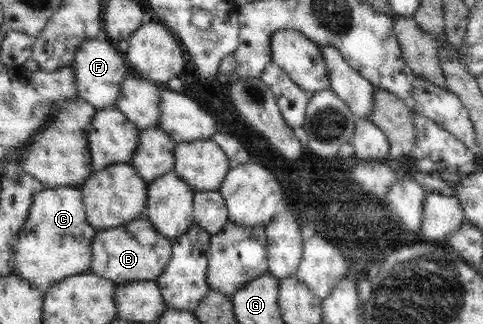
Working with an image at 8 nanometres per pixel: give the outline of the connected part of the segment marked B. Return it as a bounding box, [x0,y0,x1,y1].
[91,217,172,284]

